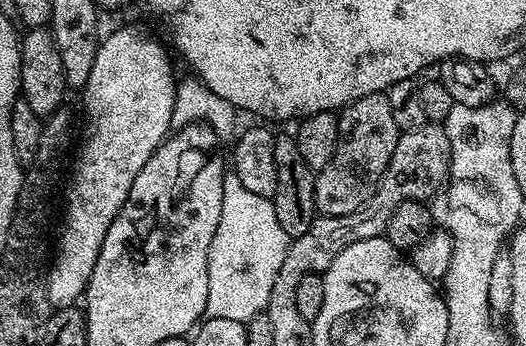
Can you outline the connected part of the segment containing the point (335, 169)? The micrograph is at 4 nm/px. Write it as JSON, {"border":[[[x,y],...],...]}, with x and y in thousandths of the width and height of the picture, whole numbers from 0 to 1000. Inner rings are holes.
{"border":[[[717,266],[700,272],[648,315],[643,335],[643,439],[616,480],[616,491],[597,512],[597,598],[614,624],[652,624],[669,618],[702,572],[719,538],[738,468],[745,457],[745,434],[753,434],[753,410],[760,384],[753,364],[753,341],[745,341],[745,306],[740,275]]]}

